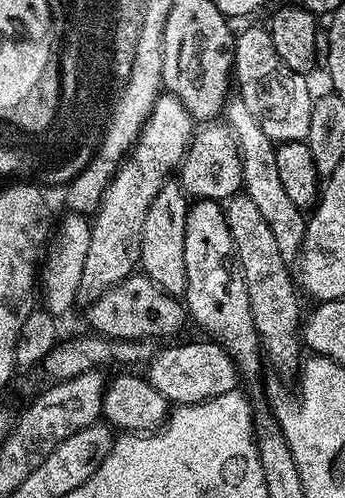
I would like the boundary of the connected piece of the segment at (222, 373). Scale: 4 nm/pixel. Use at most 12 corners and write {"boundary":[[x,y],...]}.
{"boundary":[[215,341],[155,356],[146,378],[172,405],[237,390],[238,368]]}

